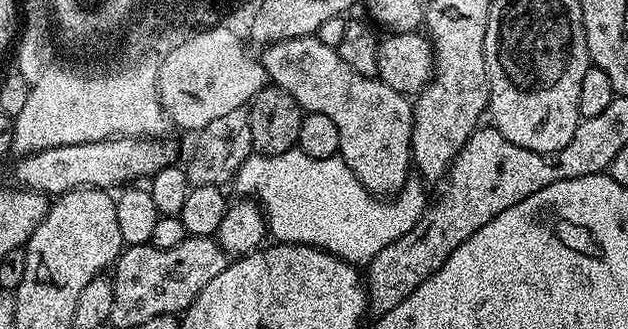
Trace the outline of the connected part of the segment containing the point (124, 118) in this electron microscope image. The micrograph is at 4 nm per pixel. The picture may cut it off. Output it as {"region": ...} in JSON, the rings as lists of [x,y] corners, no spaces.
{"region":[[[147,62],[142,68],[128,70],[126,75],[90,81],[77,79],[68,74],[51,75],[29,90],[26,104],[18,114],[16,150],[22,155],[34,155],[43,149],[55,149],[59,145],[79,145],[87,141],[103,141],[114,137],[161,137],[171,124],[161,108],[161,98],[157,92],[157,67]]]}

